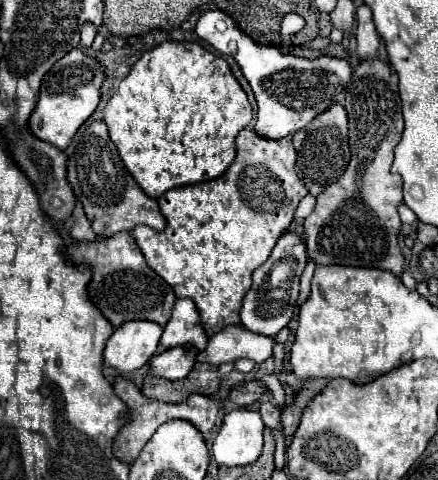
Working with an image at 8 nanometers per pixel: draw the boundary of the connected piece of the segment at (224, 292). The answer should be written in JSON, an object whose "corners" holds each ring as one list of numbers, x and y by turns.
{"corners":[[245,128,237,136,237,156,223,176,195,186,173,188,157,200,161,214,167,220,167,228,163,232,149,226,137,226,131,232,147,264,175,290,177,298,191,298,195,302,207,338,215,336,229,324,241,324,239,308,243,304,243,296,251,288,253,270,265,264,275,240,289,230,297,204,307,194,307,188,295,174,295,160,297,154,291,144,291,136,267,140,257,136,251,128]]}

